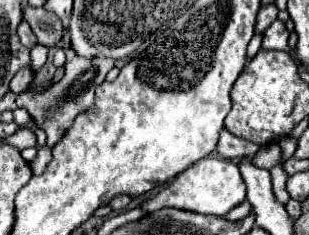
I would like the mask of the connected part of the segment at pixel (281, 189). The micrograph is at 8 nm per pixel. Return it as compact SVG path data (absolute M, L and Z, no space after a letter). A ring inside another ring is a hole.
M275 166L271 170L271 176L273 176L273 192L275 192L277 200L281 200L285 204L291 198L289 192L287 192L287 180L289 180L289 176L281 170L281 166Z

